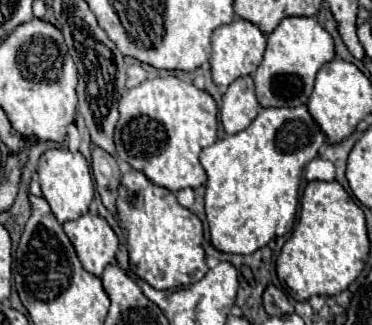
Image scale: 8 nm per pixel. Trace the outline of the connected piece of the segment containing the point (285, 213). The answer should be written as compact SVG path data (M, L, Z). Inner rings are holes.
M303 104L295 108L261 108L245 130L205 148L199 160L209 176L205 214L211 244L223 252L253 254L277 236L287 234L297 216L301 172L305 164L317 158L325 140L319 124Z

